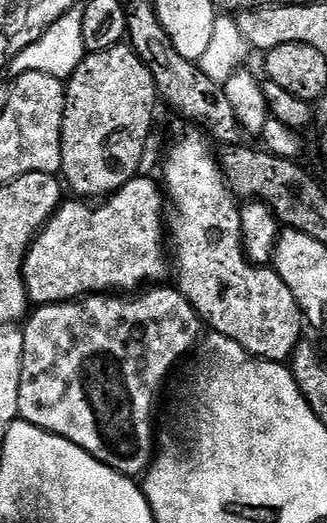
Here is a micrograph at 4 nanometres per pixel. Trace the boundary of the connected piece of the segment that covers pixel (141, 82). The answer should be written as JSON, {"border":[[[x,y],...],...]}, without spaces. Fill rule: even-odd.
{"border":[[[121,42],[87,56],[66,80],[64,93],[64,117],[62,118],[62,166],[63,179],[80,198],[107,198],[140,172],[143,150],[153,135],[152,119],[156,116],[158,93],[154,78],[138,54],[127,43]]]}

